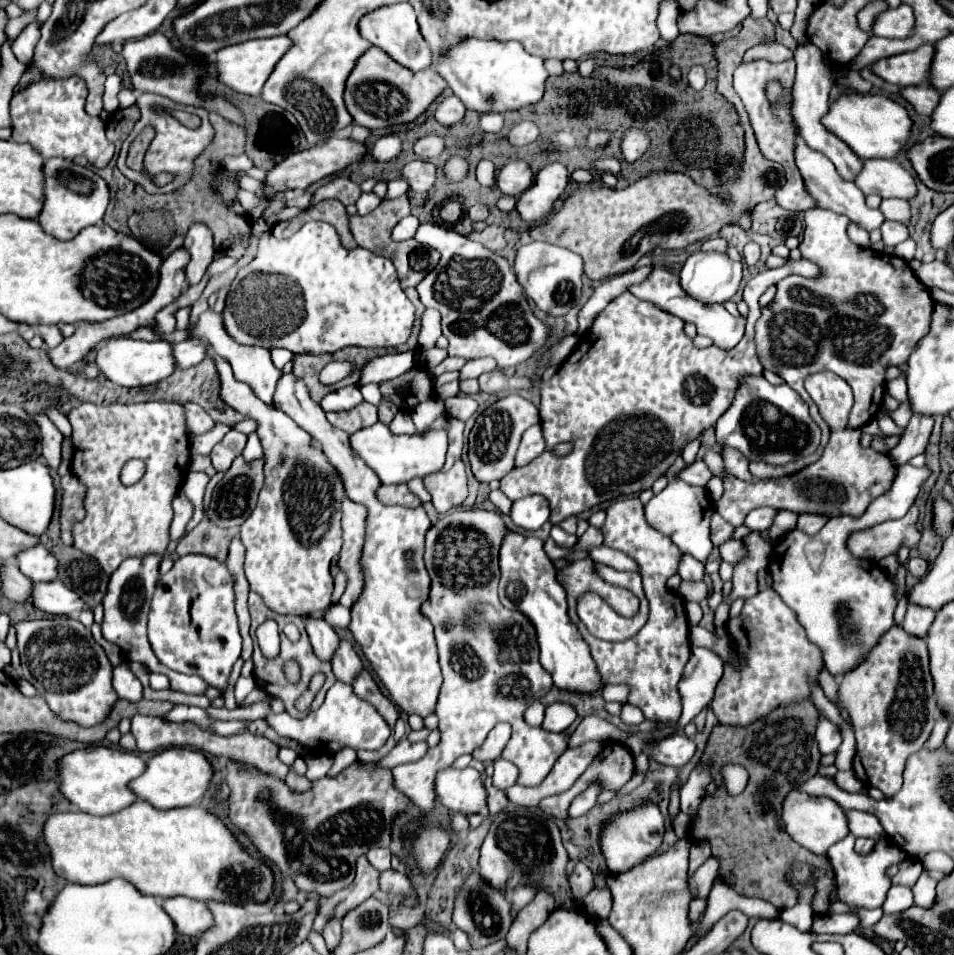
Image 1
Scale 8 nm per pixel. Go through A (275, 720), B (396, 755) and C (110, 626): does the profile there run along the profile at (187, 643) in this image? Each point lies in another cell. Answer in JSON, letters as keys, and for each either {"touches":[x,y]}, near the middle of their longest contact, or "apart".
{"A":"apart","B":"apart","C":{"touches":[153,650]}}

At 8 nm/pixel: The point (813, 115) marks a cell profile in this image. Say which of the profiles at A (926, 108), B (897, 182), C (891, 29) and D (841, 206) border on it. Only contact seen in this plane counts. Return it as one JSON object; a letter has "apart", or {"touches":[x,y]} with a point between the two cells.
{"A":"apart","B":{"touches":[859,170]},"C":"apart","D":{"touches":[821,153]}}

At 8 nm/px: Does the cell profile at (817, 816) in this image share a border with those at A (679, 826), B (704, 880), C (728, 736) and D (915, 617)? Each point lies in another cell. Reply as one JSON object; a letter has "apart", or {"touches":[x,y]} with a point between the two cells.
{"A":"apart","B":"apart","C":{"touches":[789,834]},"D":"apart"}

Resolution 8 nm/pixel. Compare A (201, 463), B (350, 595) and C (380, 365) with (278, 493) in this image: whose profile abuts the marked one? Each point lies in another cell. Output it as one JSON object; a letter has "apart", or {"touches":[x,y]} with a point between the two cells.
{"A":"apart","B":{"touches":[340,528]},"C":"apart"}

